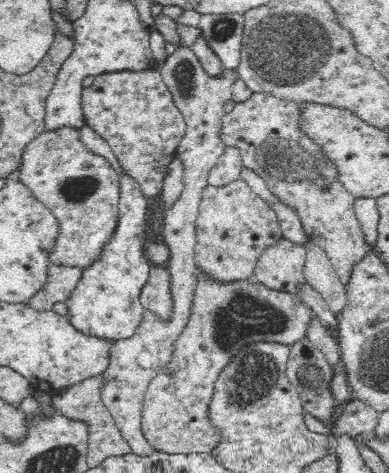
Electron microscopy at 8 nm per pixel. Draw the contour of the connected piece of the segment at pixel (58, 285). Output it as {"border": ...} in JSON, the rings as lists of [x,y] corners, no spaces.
{"border":[[[50,263],[43,287],[33,295],[27,305],[42,312],[51,310],[55,303],[64,303],[77,287],[81,273],[82,268]]]}

